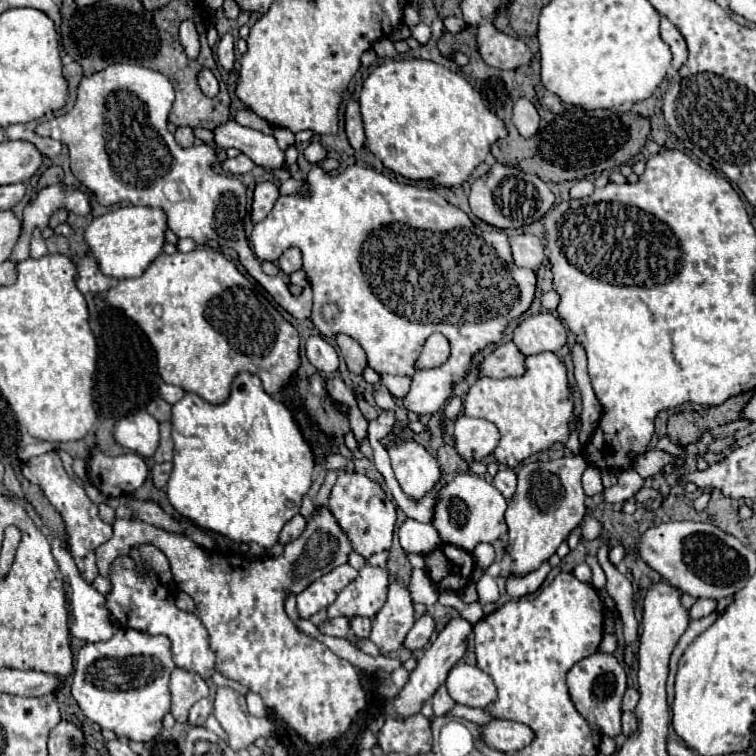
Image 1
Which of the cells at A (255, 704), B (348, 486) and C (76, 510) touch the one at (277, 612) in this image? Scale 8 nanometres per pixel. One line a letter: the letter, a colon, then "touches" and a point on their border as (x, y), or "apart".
A: touches (261, 699)
B: touches (339, 526)
C: touches (98, 547)

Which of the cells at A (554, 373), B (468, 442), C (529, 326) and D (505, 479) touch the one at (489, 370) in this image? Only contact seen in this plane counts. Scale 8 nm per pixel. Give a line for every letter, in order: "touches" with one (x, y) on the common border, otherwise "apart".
A: touches (506, 375)
B: apart
C: touches (518, 348)
D: apart

